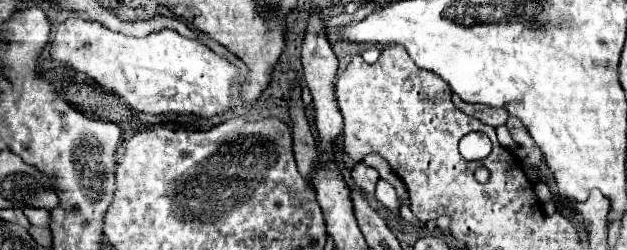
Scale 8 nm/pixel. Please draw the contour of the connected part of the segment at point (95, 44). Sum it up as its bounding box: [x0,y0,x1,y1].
[51,19,239,115]

